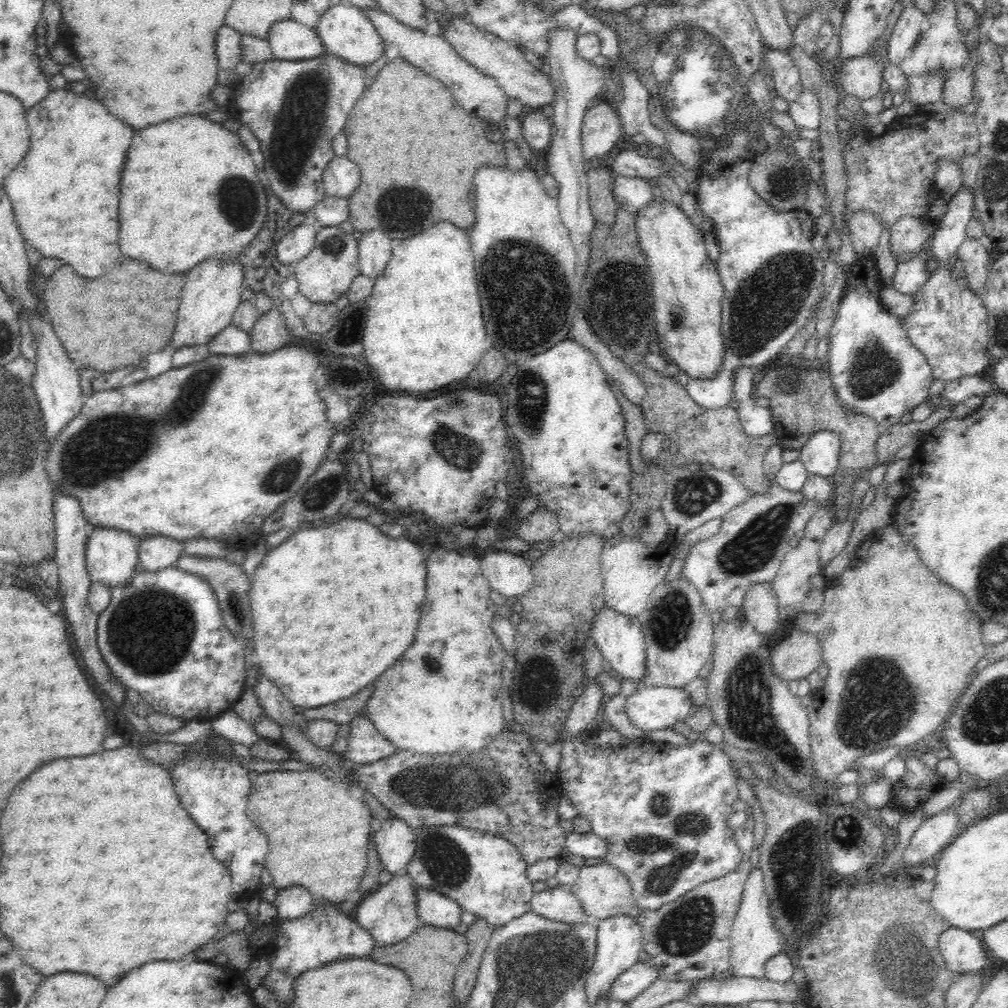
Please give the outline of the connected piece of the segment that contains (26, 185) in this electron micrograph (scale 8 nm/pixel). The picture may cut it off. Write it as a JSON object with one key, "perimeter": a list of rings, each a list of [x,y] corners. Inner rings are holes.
{"perimeter":[[[51,89],[51,91],[40,102],[29,106],[26,109],[25,119],[29,126],[29,135],[31,143],[29,144],[29,150],[24,155],[24,158],[20,161],[20,164],[16,166],[14,170],[1,184],[6,196],[11,200],[11,207],[20,229],[21,235],[26,244],[30,244],[32,248],[42,252],[44,258],[58,258],[62,262],[66,262],[68,266],[72,266],[80,276],[86,276],[86,278],[98,278],[104,274],[106,268],[110,268],[110,264],[114,264],[118,258],[120,258],[120,246],[118,246],[118,196],[120,196],[120,170],[124,166],[124,154],[130,146],[130,140],[132,140],[132,134],[134,130],[130,126],[126,126],[124,122],[120,122],[118,118],[114,118],[112,114],[106,112],[106,108],[96,102],[96,100],[88,100],[83,94],[74,94],[70,89]]]}

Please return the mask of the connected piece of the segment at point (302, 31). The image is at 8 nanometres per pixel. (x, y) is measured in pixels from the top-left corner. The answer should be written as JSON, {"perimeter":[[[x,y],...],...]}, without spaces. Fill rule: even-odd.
{"perimeter":[[[292,19],[275,22],[265,39],[274,60],[304,60],[326,52],[314,28]]]}

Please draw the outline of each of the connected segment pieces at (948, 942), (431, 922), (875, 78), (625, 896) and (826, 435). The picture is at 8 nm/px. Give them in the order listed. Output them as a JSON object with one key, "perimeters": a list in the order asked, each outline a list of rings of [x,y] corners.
{"perimeters":[[[[950,926],[940,934],[937,948],[954,975],[975,973],[988,962],[978,932],[964,932],[958,927]]],[[[417,888],[415,897],[416,916],[422,926],[453,929],[460,924],[463,910],[455,900],[428,888]]],[[[868,56],[837,59],[837,86],[841,93],[850,93],[860,100],[876,96],[884,87],[882,67]]],[[[605,861],[596,866],[583,865],[575,884],[571,887],[571,892],[582,902],[584,913],[594,922],[617,914],[628,913],[636,905],[628,877]]],[[[819,430],[811,435],[799,456],[808,474],[832,478],[839,465],[840,444],[832,431]]]]}

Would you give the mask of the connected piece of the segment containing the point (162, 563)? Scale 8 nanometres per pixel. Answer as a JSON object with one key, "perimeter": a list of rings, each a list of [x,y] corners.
{"perimeter":[[[160,534],[138,538],[137,566],[144,571],[174,567],[180,553],[182,553],[182,543],[176,538]]]}

